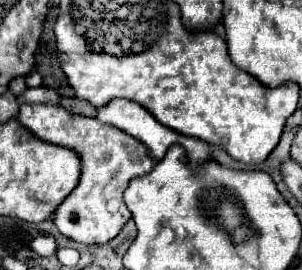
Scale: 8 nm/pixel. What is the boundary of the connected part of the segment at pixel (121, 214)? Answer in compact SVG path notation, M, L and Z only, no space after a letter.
M22 104L18 120L38 138L72 148L82 158L82 178L78 188L66 198L66 202L62 202L62 206L58 206L54 214L58 230L82 244L104 244L112 240L132 216L122 198L128 180L150 172L154 166L154 158L148 154L146 146L116 126L72 114L58 104Z

